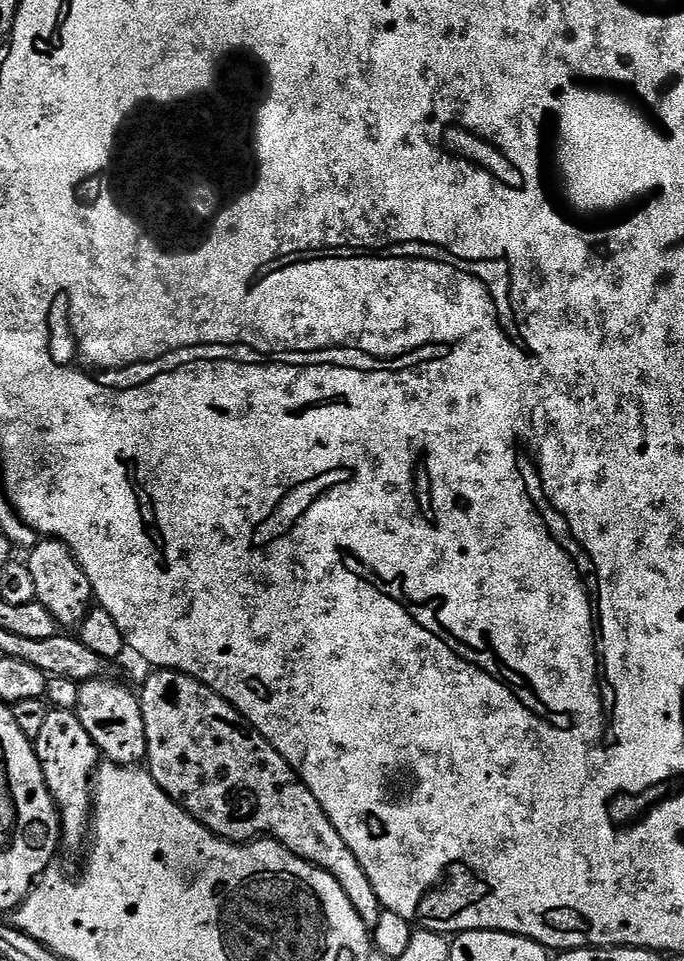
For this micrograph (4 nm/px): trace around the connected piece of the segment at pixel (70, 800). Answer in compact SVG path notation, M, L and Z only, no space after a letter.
M52 710L34 741L34 747L42 766L42 774L46 778L46 786L60 812L60 838L63 847L68 847L72 852L78 851L80 847L83 849L92 827L94 773L102 760L96 743L90 738L90 734L86 734L86 726L82 726L75 711Z

